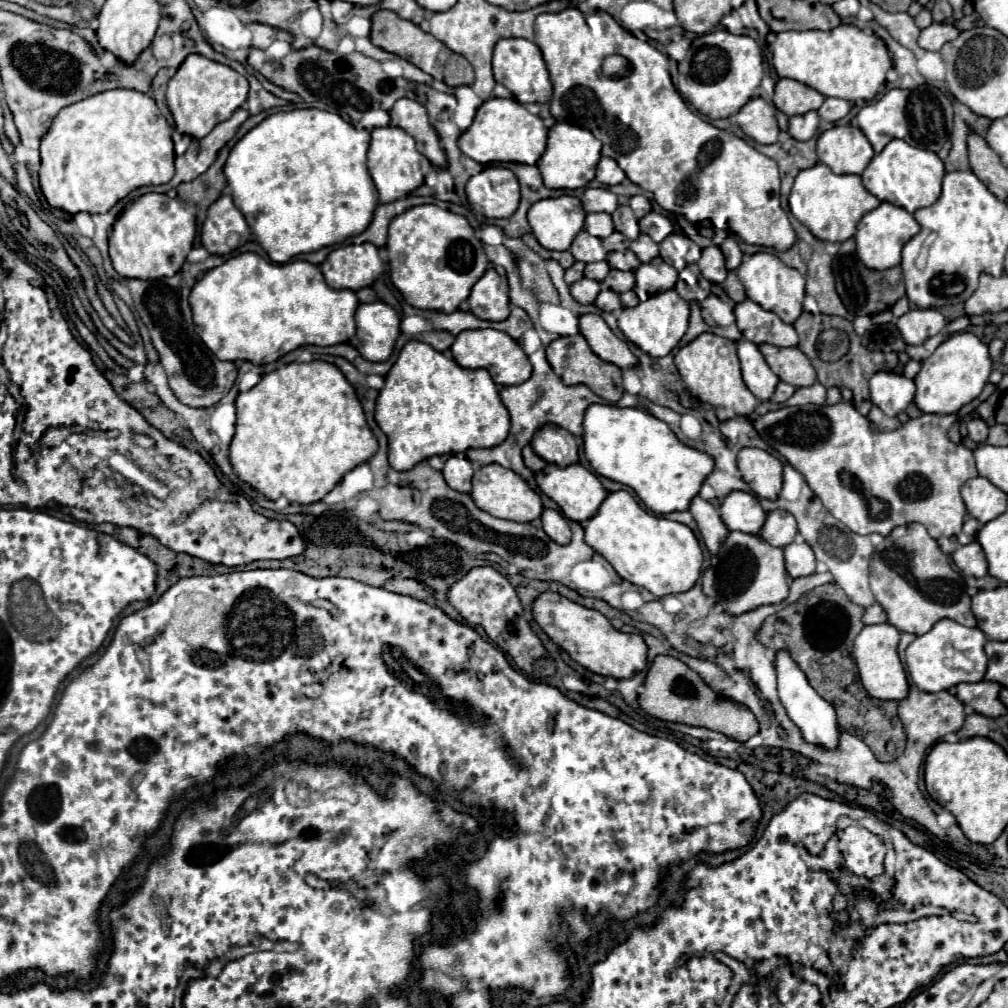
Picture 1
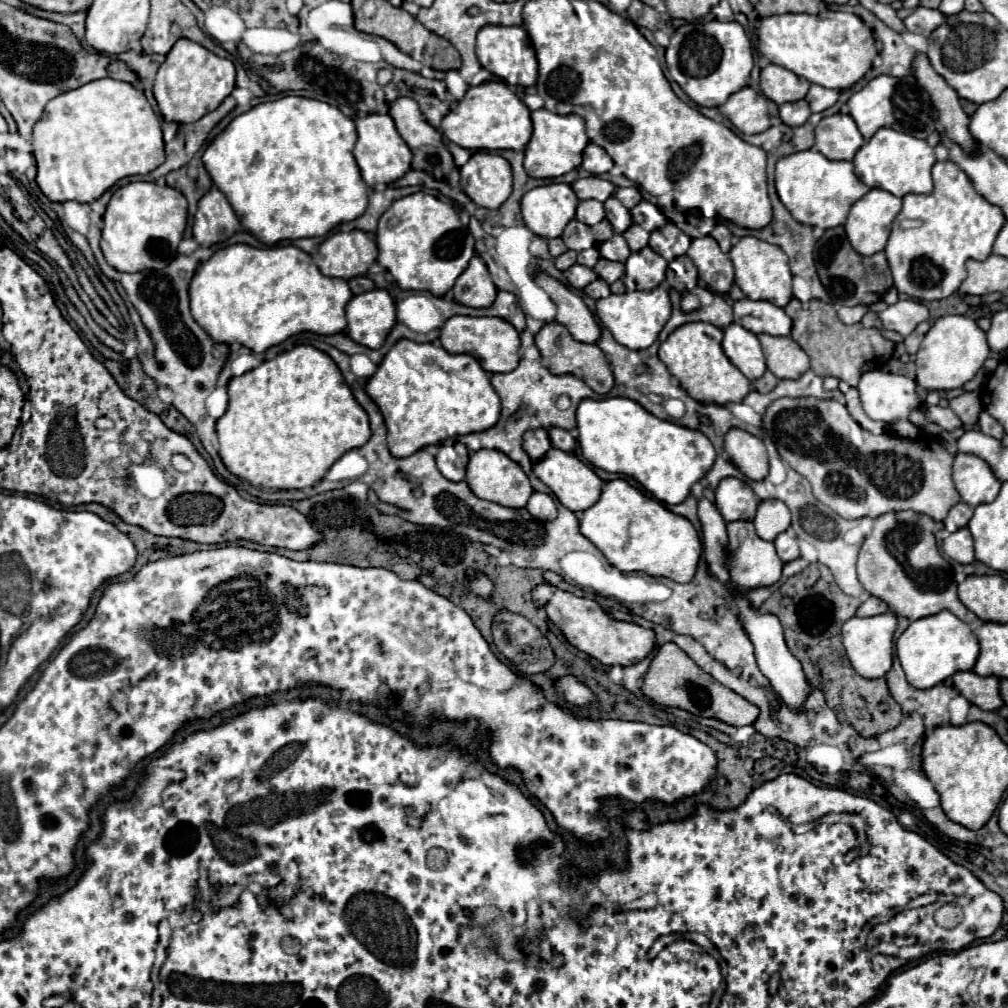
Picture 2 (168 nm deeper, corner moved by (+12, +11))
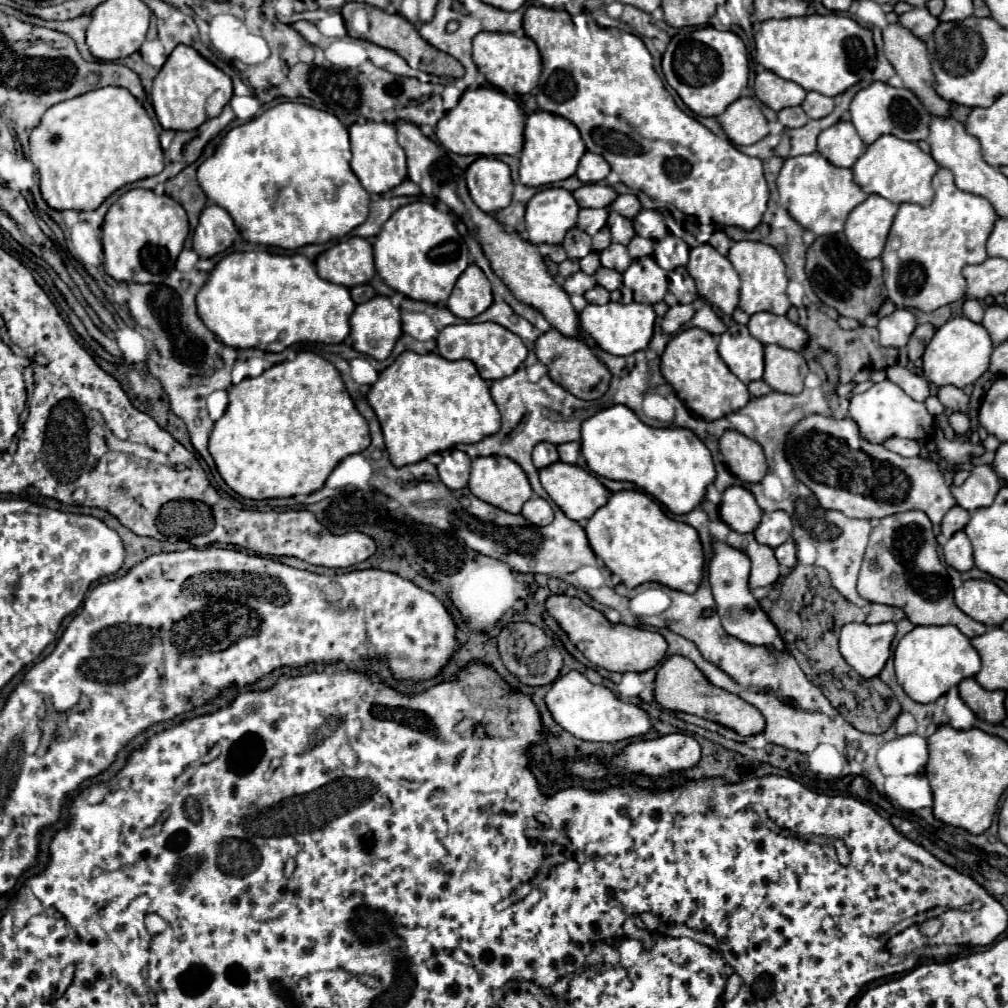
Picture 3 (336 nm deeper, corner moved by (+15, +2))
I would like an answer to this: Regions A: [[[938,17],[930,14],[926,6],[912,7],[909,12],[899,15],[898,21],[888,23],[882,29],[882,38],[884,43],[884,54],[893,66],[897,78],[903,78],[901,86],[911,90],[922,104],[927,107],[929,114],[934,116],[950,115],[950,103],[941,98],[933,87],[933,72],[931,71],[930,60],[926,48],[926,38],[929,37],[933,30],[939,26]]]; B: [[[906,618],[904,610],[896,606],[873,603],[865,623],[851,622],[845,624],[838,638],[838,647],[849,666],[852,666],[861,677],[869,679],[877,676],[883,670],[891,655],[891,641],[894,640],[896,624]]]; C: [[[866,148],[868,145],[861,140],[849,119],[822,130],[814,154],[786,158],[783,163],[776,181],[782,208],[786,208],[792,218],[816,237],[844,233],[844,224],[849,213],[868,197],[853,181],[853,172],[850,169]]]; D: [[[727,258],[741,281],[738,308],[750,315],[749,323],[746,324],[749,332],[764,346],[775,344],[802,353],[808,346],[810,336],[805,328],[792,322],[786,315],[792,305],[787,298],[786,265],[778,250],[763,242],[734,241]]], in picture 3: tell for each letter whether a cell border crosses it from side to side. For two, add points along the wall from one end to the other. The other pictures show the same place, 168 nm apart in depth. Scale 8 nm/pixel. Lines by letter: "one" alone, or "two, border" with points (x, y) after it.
A: two, border (897, 21), (911, 30), (924, 40)
B: two, border (865, 623), (873, 624), (883, 621), (892, 621), (894, 623)
C: two, border (816, 151), (835, 165), (849, 169)
D: two, border (750, 315), (757, 311), (770, 311), (785, 315)

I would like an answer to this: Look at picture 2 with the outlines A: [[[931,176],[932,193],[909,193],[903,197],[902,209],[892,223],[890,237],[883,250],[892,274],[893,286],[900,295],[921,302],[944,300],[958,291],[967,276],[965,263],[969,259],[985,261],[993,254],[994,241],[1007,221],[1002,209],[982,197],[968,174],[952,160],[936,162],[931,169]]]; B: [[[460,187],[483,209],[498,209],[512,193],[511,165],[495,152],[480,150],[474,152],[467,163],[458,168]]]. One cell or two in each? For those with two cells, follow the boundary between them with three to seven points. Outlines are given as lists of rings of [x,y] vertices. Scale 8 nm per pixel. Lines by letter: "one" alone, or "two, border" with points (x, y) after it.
A: one
B: one

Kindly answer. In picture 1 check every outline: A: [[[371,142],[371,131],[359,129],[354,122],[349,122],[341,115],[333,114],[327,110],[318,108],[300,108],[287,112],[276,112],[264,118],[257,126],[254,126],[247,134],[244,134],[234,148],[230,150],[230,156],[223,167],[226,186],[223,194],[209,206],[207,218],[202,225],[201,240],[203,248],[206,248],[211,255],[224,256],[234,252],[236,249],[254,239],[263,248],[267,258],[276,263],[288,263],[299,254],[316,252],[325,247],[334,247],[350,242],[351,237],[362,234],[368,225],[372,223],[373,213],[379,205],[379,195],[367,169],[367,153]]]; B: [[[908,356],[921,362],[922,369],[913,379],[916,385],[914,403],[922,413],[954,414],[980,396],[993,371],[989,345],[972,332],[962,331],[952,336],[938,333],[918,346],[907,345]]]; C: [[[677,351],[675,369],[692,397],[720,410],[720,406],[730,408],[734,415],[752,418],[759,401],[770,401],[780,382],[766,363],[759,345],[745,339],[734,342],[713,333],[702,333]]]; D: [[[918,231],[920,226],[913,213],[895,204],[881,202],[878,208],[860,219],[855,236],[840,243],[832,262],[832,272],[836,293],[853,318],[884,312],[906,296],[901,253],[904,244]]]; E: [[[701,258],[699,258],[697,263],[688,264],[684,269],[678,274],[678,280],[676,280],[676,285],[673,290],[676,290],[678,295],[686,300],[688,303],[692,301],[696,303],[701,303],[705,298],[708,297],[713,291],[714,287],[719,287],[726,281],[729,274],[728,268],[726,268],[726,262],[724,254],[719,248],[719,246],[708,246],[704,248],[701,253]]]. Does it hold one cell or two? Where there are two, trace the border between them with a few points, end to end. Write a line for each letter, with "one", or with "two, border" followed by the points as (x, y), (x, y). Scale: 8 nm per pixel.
A: two, border (223, 194), (227, 193), (232, 197), (233, 203), (242, 213), (253, 238)
B: two, border (946, 336), (935, 350), (921, 362)
C: two, border (737, 342), (736, 355), (739, 361), (741, 377), (747, 388), (759, 400)
D: two, border (853, 237), (855, 252), (867, 267), (879, 270), (899, 265)
E: two, border (697, 263), (699, 272), (712, 286)

